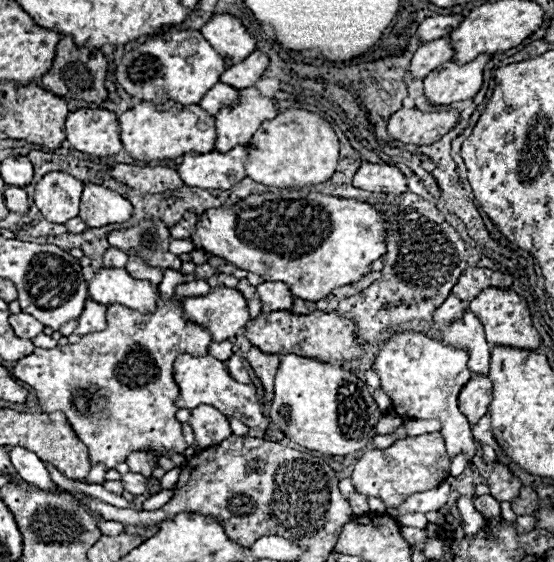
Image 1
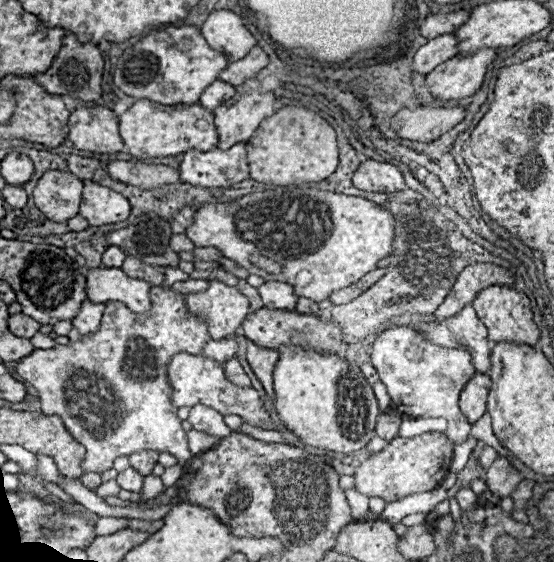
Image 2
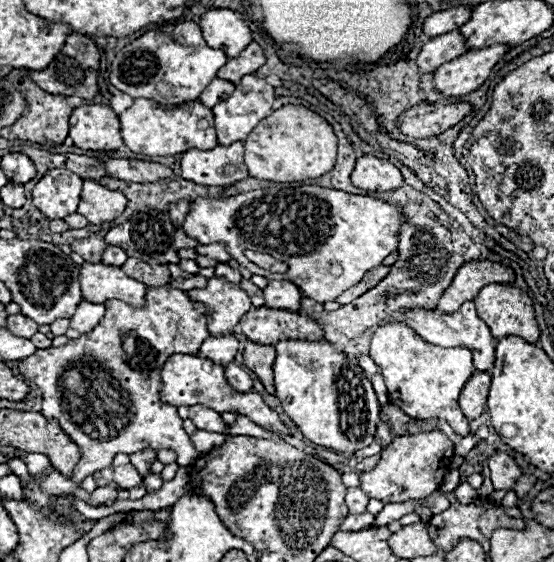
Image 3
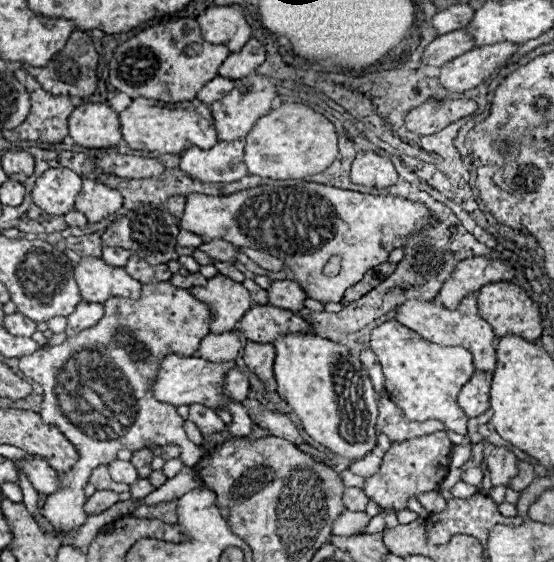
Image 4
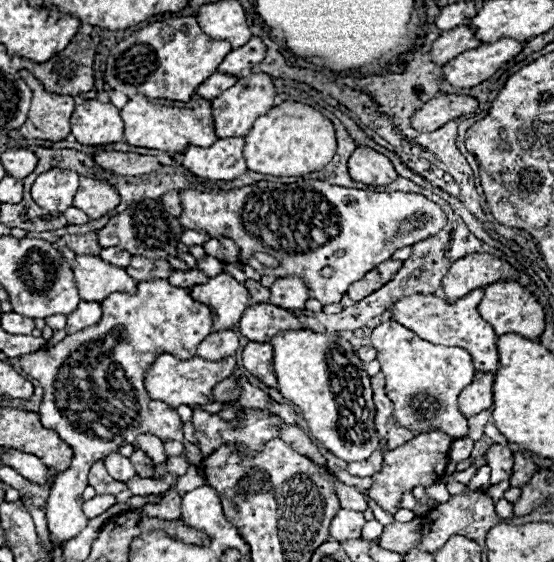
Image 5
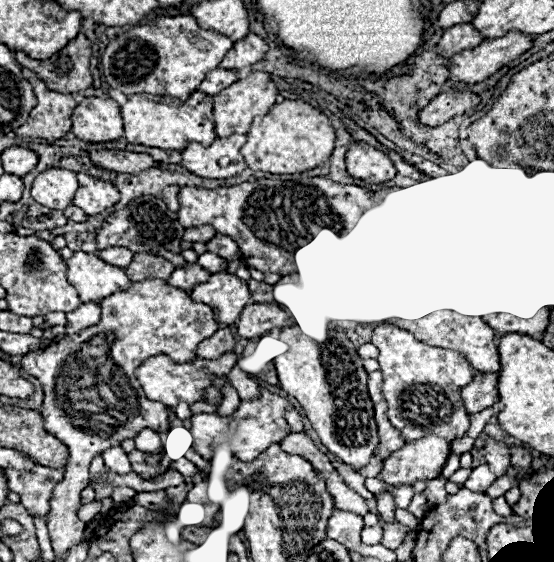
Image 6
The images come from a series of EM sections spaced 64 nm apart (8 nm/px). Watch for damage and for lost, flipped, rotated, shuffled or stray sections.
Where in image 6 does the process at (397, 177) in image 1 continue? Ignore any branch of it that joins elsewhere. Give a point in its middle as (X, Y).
(367, 163)

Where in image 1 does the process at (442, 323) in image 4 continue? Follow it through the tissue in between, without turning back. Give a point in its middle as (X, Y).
(467, 334)

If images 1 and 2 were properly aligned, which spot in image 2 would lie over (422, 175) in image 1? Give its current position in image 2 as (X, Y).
(422, 175)

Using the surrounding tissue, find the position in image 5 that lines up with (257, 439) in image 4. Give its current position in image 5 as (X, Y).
(257, 439)

